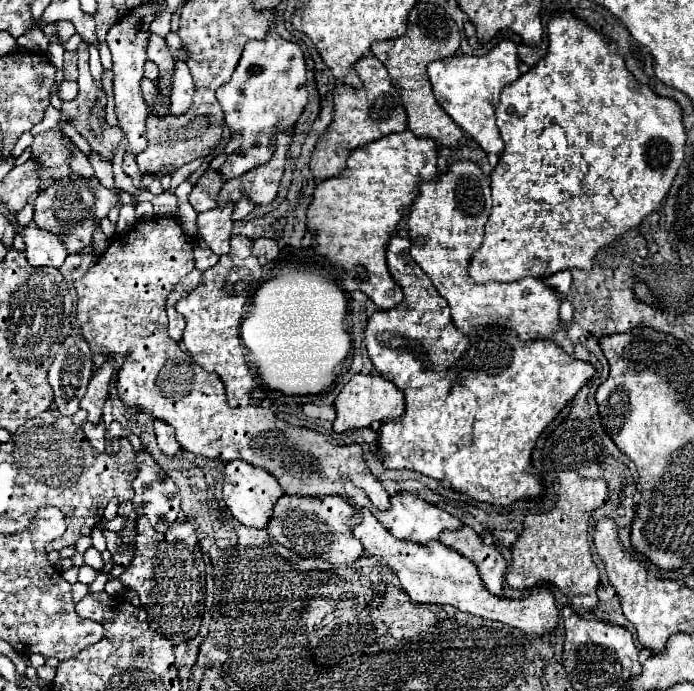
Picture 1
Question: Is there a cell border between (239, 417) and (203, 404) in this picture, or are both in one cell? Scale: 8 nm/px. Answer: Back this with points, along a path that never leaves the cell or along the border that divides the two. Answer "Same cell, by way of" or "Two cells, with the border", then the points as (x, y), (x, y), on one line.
Same cell, by way of (225, 410)

